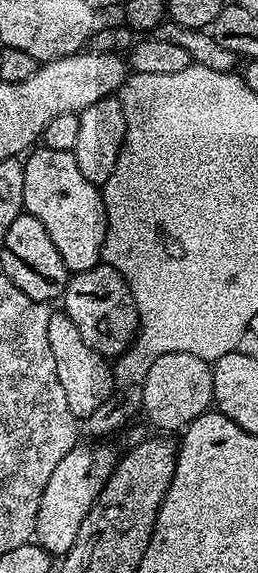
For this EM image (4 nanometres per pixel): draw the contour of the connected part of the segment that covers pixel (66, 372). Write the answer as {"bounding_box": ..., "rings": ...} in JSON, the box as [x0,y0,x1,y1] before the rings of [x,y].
{"bounding_box":[50,311,114,419],"rings":[[[53,311],[50,315],[50,351],[54,354],[54,367],[58,367],[58,383],[62,383],[62,391],[66,391],[66,403],[70,403],[70,411],[77,419],[83,419],[108,404],[108,398],[114,392],[114,369],[111,364],[94,347],[82,339],[78,327],[74,327],[74,319],[70,319],[63,311]]]}

